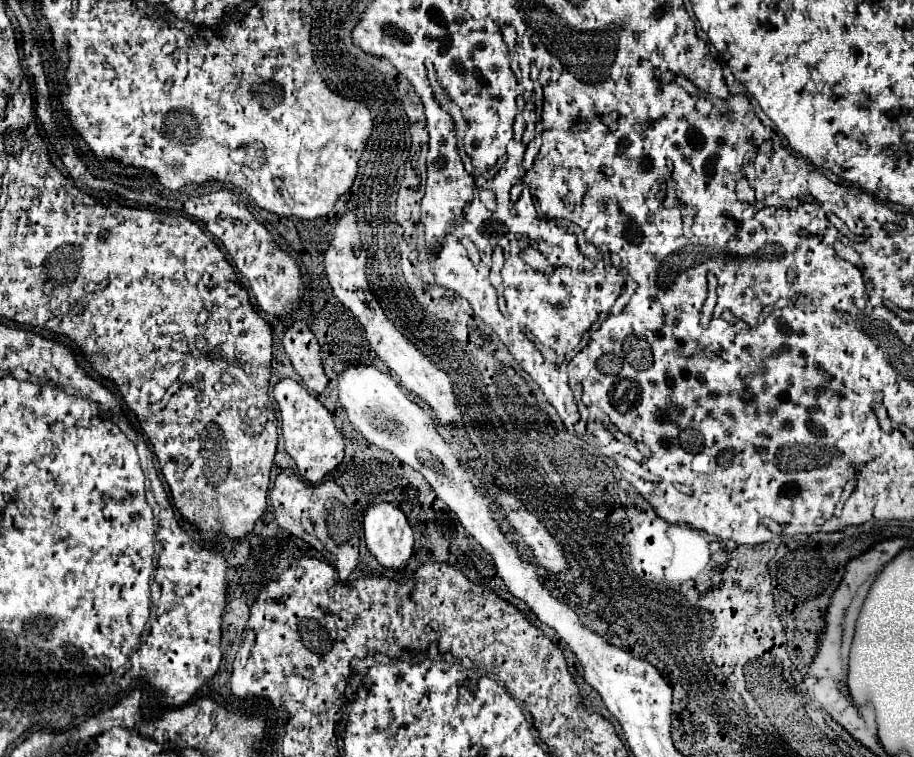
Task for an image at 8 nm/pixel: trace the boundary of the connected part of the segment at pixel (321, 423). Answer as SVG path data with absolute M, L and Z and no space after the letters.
M285 378L281 380L275 390L275 400L279 402L279 414L281 414L281 430L283 430L283 438L285 438L285 450L287 454L295 460L299 474L317 484L321 482L331 470L335 470L341 460L343 460L343 450L345 450L345 440L341 436L341 432L335 426L333 414L313 396L309 396L309 392L295 380Z

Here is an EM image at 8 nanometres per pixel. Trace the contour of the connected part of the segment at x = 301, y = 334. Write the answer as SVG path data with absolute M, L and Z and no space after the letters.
M301 320L293 322L291 328L283 334L283 346L291 358L295 372L303 378L303 384L311 392L321 394L327 388L329 378L321 364L319 342L309 330L309 326Z

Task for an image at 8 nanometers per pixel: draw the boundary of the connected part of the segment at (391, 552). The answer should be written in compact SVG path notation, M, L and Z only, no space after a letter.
M375 504L365 512L365 544L383 568L403 572L413 554L413 530L393 504Z

